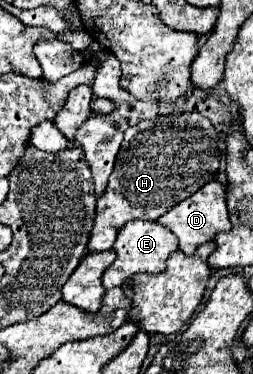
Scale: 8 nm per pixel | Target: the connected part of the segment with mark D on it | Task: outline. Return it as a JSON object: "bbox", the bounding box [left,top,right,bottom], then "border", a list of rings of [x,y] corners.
{"bbox":[160,181,232,255],"border":[[[218,181],[206,183],[200,191],[196,191],[194,195],[190,195],[176,207],[172,207],[166,215],[162,215],[160,223],[178,237],[180,251],[192,255],[196,251],[196,247],[212,241],[216,237],[216,233],[228,231],[232,227],[230,219],[228,219],[228,211],[226,211],[226,187]]]}

